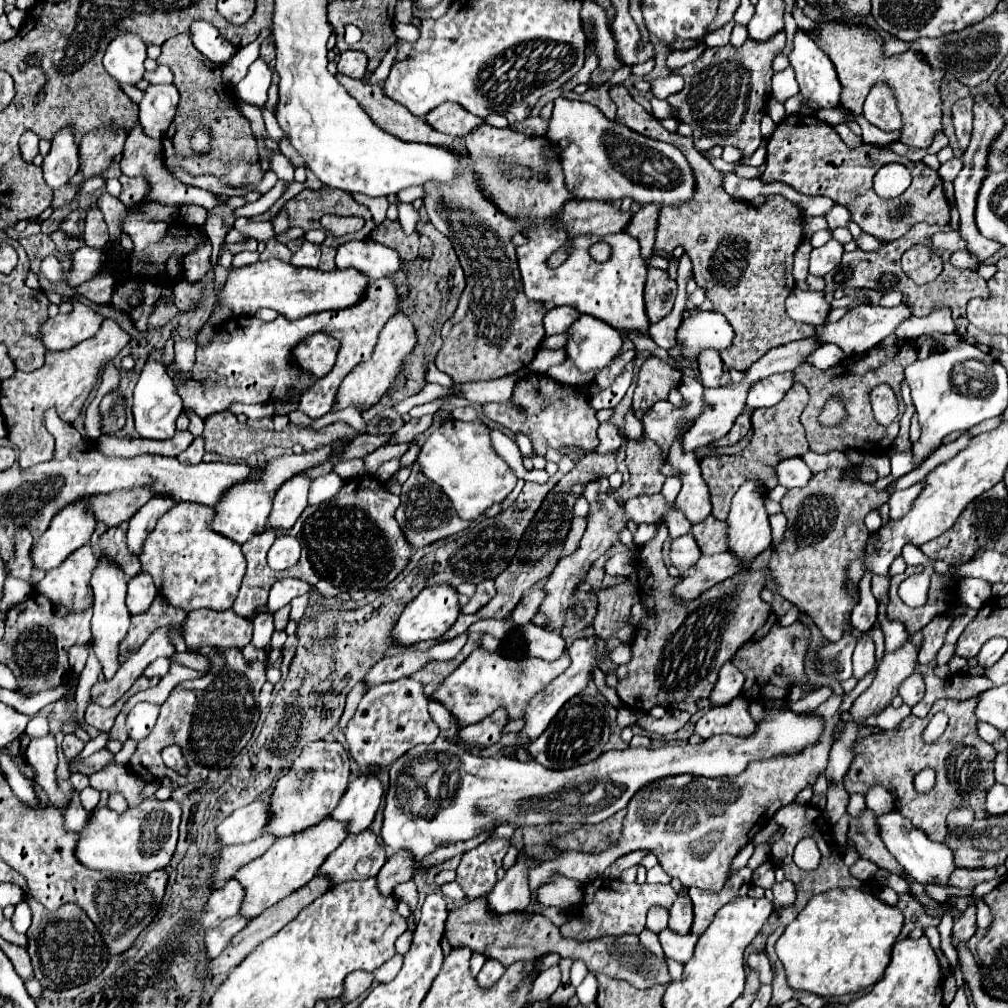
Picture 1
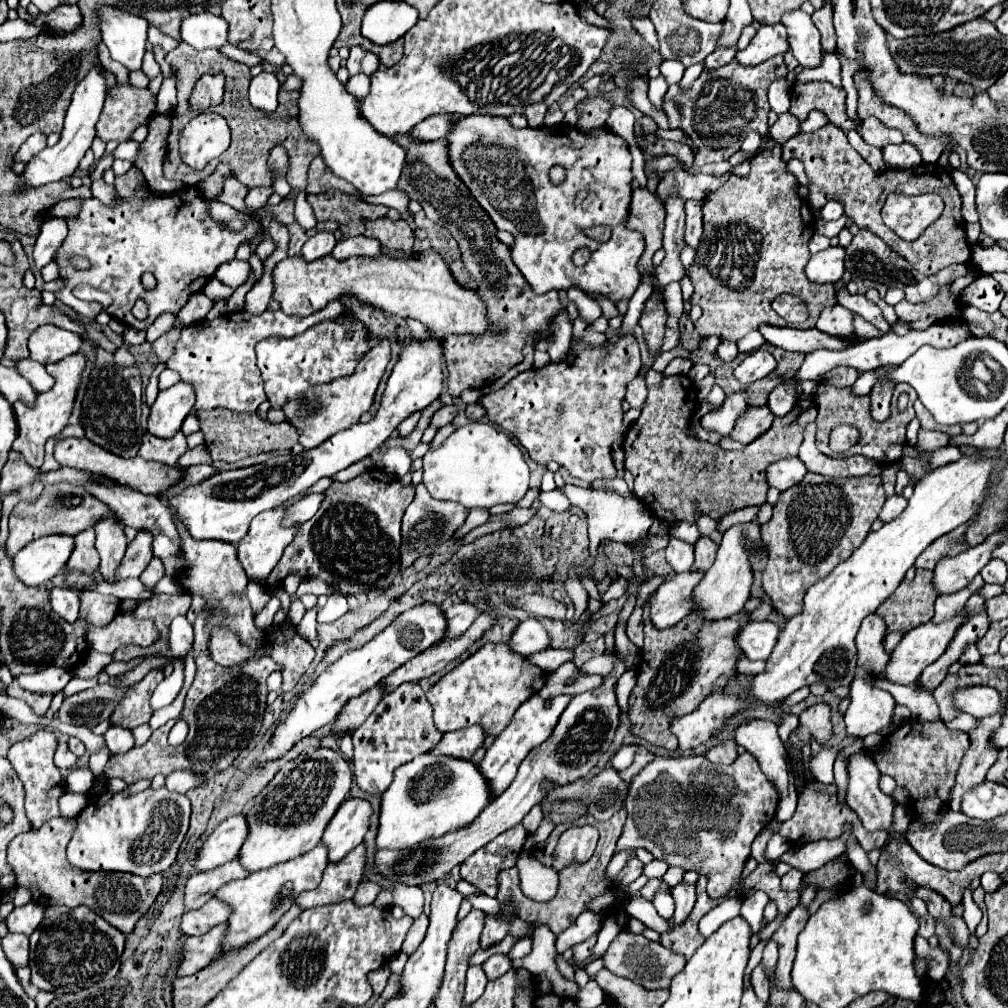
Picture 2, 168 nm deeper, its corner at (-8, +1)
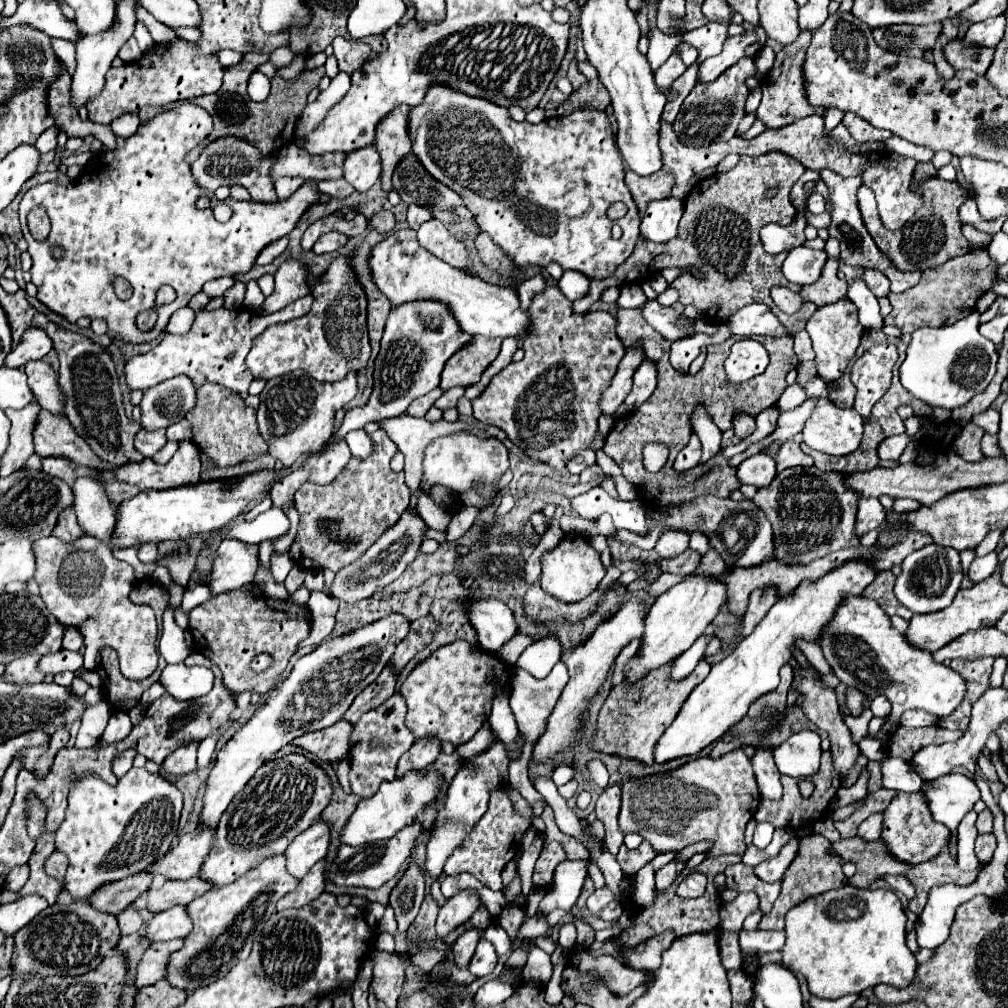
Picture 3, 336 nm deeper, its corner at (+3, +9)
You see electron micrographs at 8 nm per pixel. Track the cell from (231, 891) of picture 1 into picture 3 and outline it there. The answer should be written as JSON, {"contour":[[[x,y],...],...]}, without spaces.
{"contour":[[[170,908],[160,914],[154,914],[154,918],[146,924],[146,938],[150,942],[186,938],[190,934],[190,928],[192,922],[186,914],[186,908]]]}

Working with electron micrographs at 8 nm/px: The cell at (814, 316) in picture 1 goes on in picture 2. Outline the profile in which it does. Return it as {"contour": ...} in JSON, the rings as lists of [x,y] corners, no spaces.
{"contour":[[[835,304],[835,306],[821,310],[821,316],[817,320],[817,328],[823,332],[829,332],[833,336],[851,338],[855,334],[851,322],[853,322],[853,312],[843,308],[841,304]]]}

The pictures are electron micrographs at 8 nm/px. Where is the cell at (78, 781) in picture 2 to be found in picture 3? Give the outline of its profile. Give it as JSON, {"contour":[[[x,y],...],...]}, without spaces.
{"contour":[[[84,702],[84,714],[82,714],[82,726],[76,736],[76,748],[88,748],[100,742],[100,736],[108,724],[112,710],[108,702],[98,702],[98,704],[88,704]]]}

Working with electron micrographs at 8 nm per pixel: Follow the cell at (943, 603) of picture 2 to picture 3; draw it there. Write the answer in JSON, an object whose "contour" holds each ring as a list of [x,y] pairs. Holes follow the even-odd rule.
{"contour":[[[993,530],[988,533],[985,539],[975,548],[975,557],[986,555],[993,552],[997,543],[1001,538],[1002,532],[1000,530]],[[982,548],[982,550],[980,550]]]}

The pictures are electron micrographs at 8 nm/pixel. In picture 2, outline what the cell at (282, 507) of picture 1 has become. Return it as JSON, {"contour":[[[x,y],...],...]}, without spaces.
{"contour":[[[289,504],[261,512],[257,518],[253,518],[245,540],[239,542],[237,554],[249,580],[265,580],[279,562],[285,546],[295,538],[299,524],[295,524],[295,528],[281,528],[285,508],[289,508]]]}

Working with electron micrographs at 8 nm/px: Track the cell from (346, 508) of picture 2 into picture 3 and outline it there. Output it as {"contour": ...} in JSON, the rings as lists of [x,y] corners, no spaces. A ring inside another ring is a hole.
{"contour":[[[382,430],[370,434],[370,440],[374,450],[368,458],[350,458],[346,468],[330,484],[320,486],[306,482],[294,494],[300,526],[296,542],[290,548],[290,556],[308,570],[328,568],[338,572],[340,568],[352,564],[374,544],[374,540],[378,540],[386,528],[394,526],[398,516],[402,516],[408,508],[410,490],[404,484],[404,474],[394,474],[390,470],[390,458],[398,452],[398,448]],[[348,536],[358,538],[356,548],[346,548],[342,544]]]}

